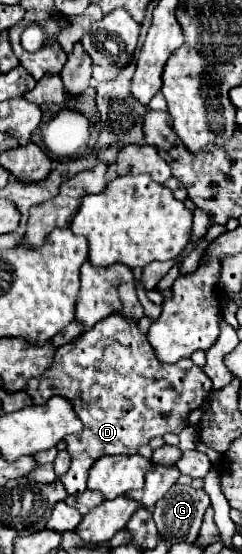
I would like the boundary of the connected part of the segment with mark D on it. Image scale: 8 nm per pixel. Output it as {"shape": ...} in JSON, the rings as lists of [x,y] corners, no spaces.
{"shape":[[[113,314],[105,320],[99,320],[89,332],[83,332],[75,342],[57,348],[51,368],[43,376],[29,380],[25,392],[27,396],[31,396],[33,404],[45,404],[51,396],[63,396],[71,400],[77,416],[81,418],[85,426],[83,432],[65,438],[67,452],[71,456],[71,468],[61,476],[65,490],[71,496],[81,496],[87,484],[89,468],[97,458],[115,454],[135,454],[139,446],[149,444],[149,440],[155,436],[163,436],[167,432],[179,434],[183,430],[187,414],[191,410],[201,408],[201,404],[209,396],[211,380],[189,358],[179,360],[175,364],[159,362],[153,354],[153,348],[149,348],[147,336],[139,332],[137,324],[129,322],[121,314]]]}

